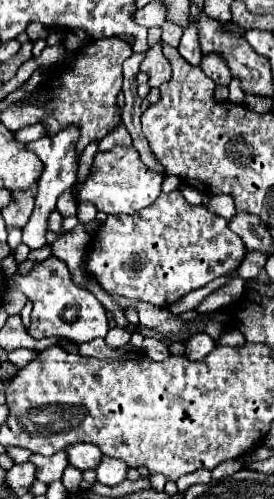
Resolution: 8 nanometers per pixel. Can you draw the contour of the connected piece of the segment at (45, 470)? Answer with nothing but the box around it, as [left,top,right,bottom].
[28,451,66,483]

